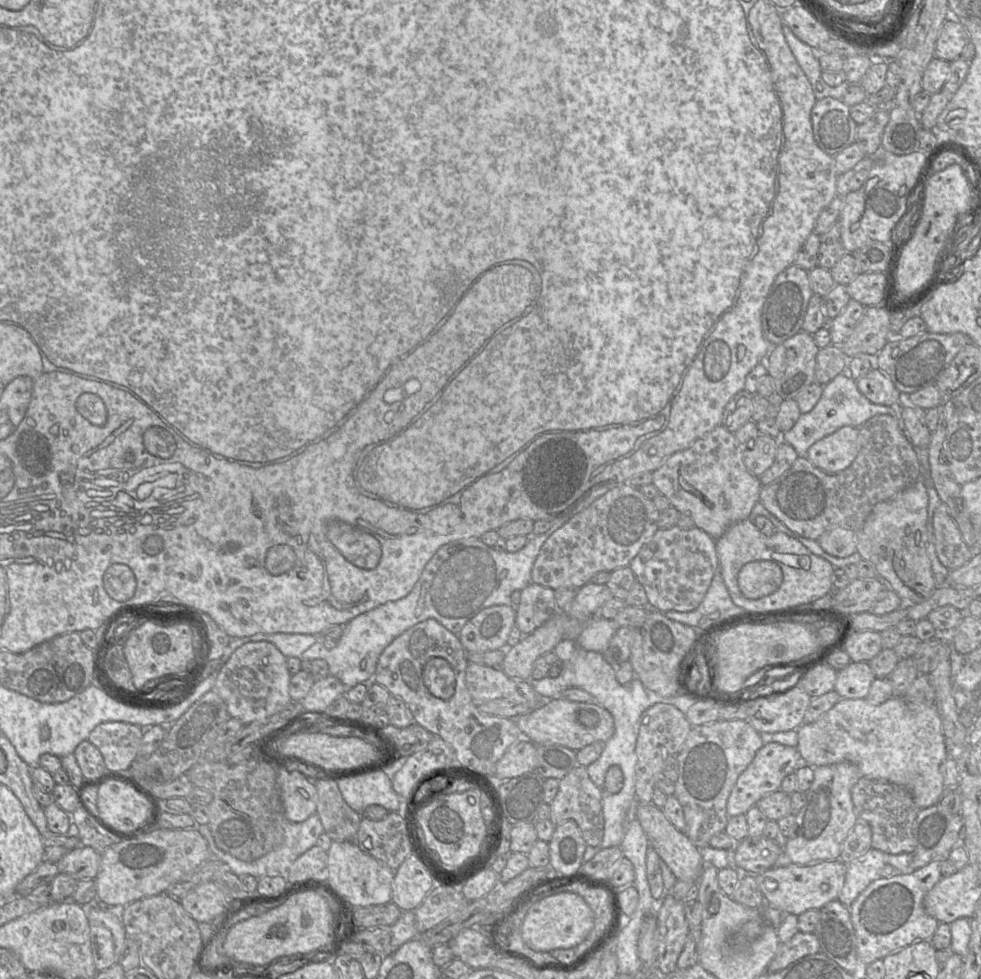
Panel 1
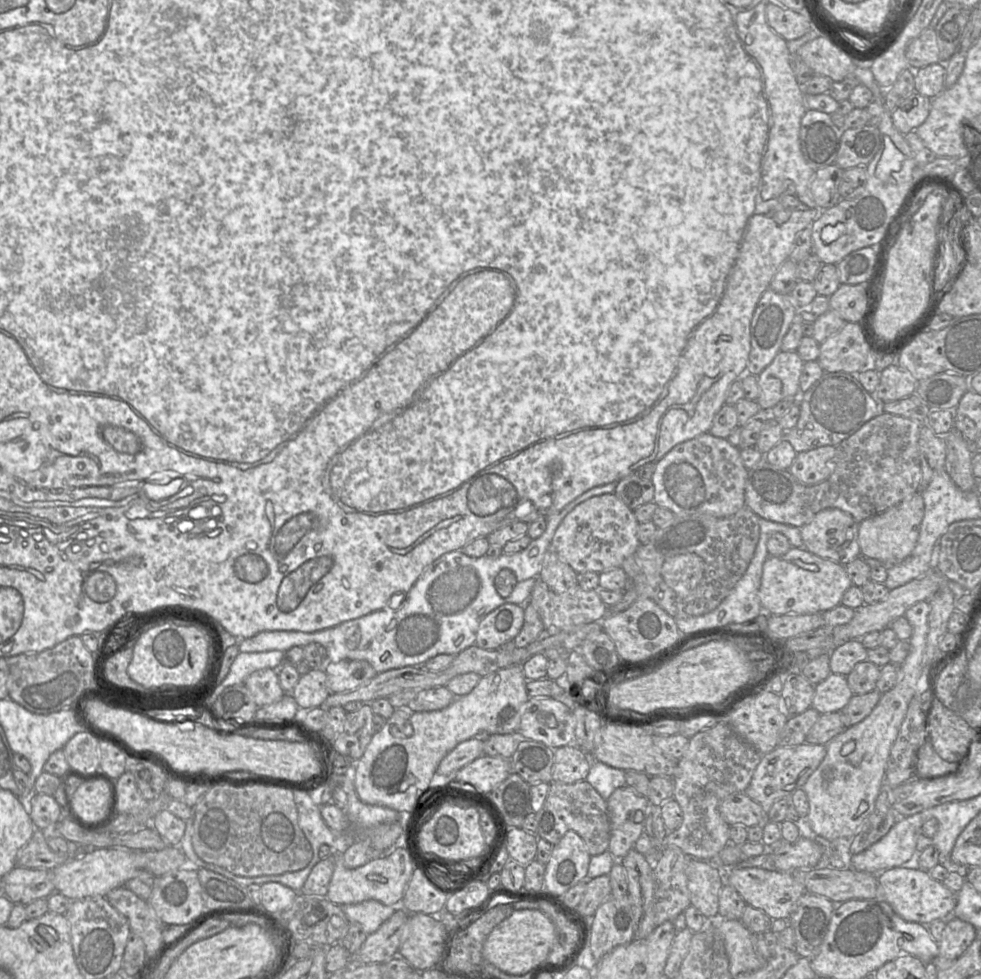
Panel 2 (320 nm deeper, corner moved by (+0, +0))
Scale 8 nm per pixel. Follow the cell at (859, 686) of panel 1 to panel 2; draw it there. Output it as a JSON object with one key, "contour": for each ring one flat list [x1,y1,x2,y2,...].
{"contour":[[831,673,815,685,812,707,820,714,840,712,853,697,846,676]]}

